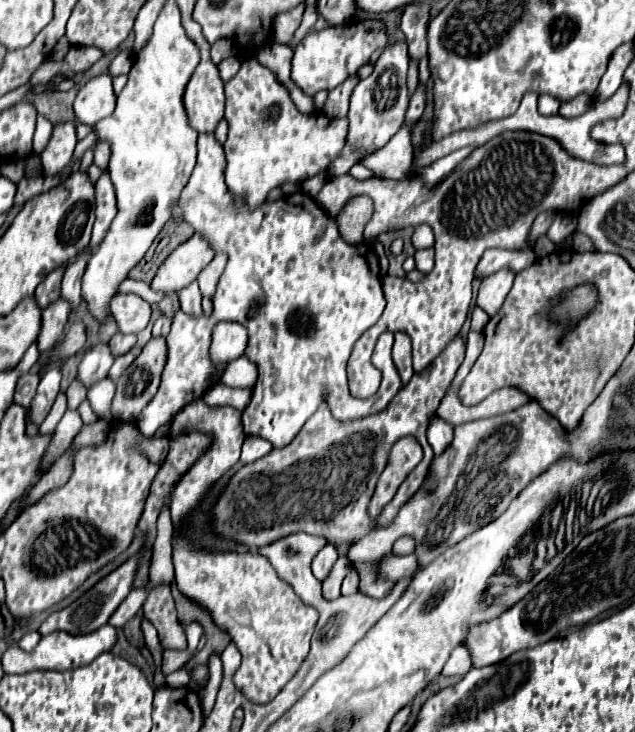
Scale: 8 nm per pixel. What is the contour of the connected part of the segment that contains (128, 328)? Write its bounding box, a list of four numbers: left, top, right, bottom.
[110,294,152,334]

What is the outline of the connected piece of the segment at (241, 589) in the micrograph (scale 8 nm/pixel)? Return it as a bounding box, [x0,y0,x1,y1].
[174,534,318,703]

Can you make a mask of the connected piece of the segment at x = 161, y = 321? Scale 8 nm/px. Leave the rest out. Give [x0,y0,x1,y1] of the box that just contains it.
[152,316,172,336]

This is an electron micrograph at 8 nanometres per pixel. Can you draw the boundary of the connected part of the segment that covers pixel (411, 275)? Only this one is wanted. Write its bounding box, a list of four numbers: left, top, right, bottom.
[406,248,434,282]

